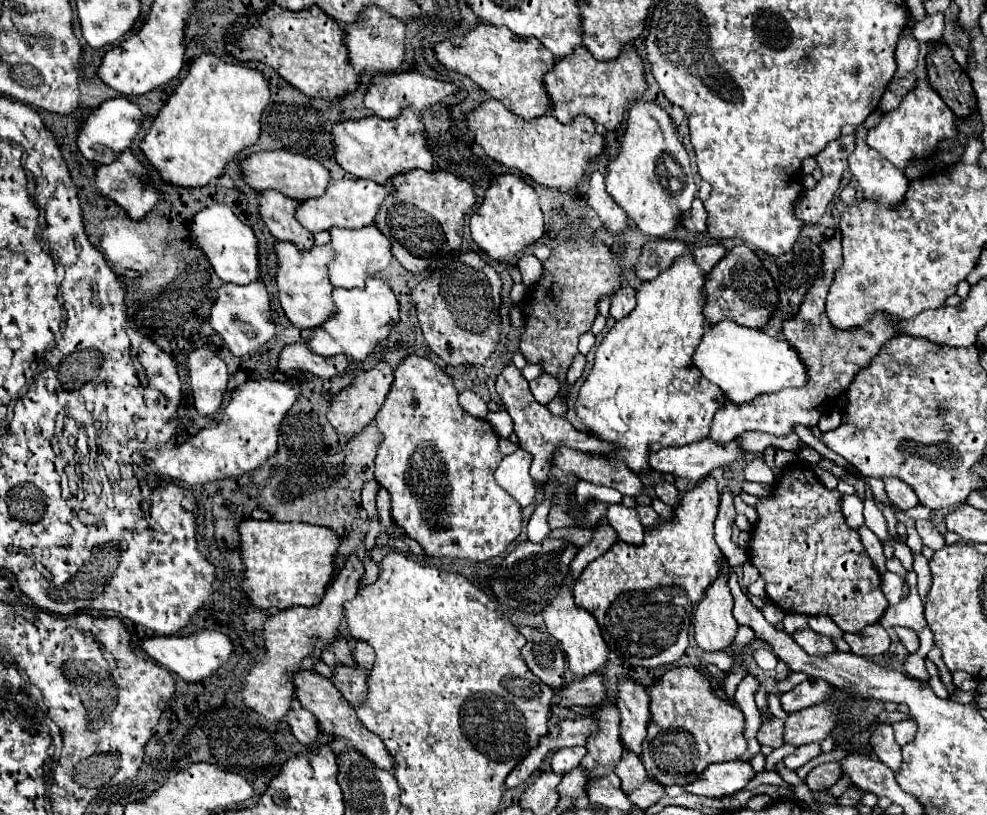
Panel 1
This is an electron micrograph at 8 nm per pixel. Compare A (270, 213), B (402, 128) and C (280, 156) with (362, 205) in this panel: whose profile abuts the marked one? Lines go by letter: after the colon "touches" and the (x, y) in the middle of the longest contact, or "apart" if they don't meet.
A: touches (300, 221)
B: touches (371, 179)
C: touches (320, 196)

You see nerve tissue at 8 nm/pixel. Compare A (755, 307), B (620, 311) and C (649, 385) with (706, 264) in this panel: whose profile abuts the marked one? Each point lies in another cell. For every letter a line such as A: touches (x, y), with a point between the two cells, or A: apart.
A: touches (717, 263)
B: apart
C: touches (697, 265)

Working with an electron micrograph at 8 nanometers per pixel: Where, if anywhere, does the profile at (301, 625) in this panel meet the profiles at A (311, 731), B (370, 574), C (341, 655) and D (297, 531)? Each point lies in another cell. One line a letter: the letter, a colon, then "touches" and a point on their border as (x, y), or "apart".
A: touches (286, 714)
B: touches (361, 575)
C: touches (328, 648)
D: touches (310, 605)

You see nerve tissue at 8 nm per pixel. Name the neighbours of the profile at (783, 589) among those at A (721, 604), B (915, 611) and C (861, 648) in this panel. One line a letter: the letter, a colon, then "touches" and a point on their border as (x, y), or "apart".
A: apart
B: touches (882, 614)
C: touches (862, 630)

